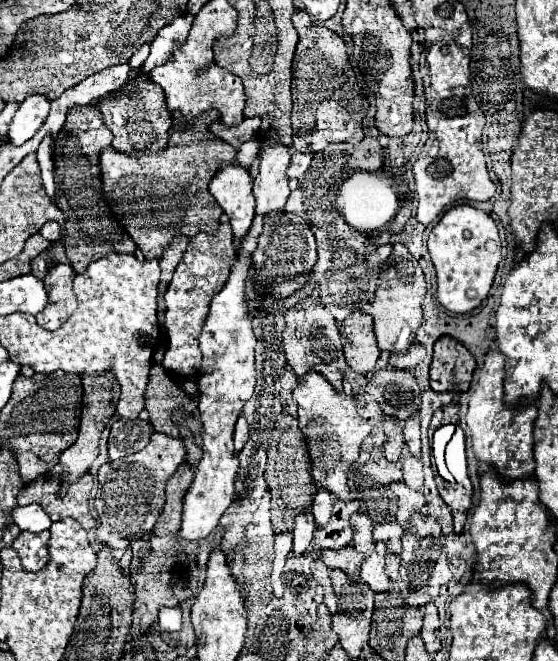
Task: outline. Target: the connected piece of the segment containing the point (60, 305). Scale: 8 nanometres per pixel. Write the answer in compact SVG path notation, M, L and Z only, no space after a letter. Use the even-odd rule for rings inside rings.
M55 264L43 278L51 298L51 306L47 306L43 314L37 314L37 324L41 328L57 330L75 312L77 298L73 294L73 278L75 270L69 264Z

